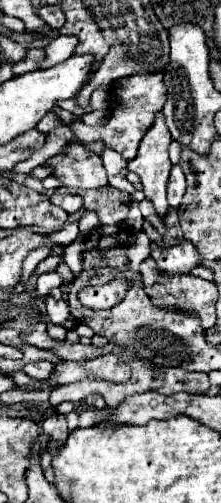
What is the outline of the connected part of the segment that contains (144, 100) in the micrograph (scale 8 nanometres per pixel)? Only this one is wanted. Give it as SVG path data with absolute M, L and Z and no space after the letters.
M136 72L136 74L132 74L132 76L124 78L124 80L116 80L110 86L110 90L112 90L110 106L114 106L114 108L110 110L106 126L86 126L86 124L78 124L78 120L76 120L70 128L72 128L74 136L78 140L82 140L84 144L86 142L94 142L94 140L102 140L112 150L122 154L124 160L132 160L136 156L136 150L138 150L138 144L140 144L144 132L154 122L154 114L160 112L162 106L164 106L166 88L164 88L164 82L162 82L162 74Z

